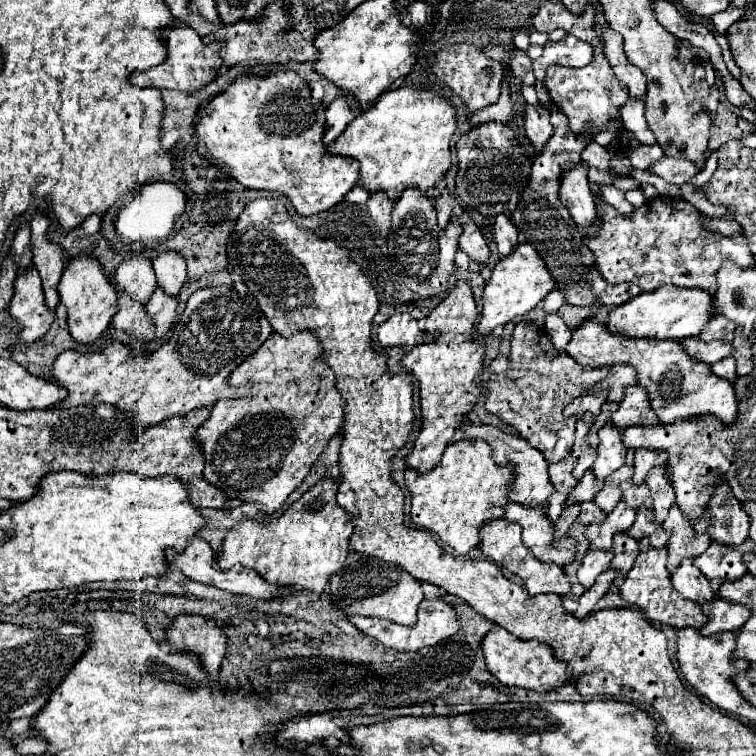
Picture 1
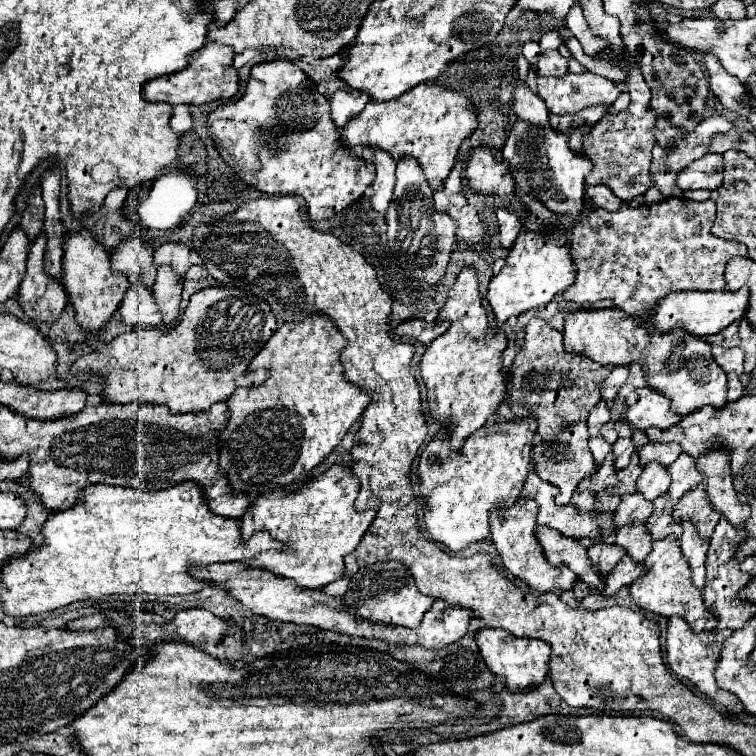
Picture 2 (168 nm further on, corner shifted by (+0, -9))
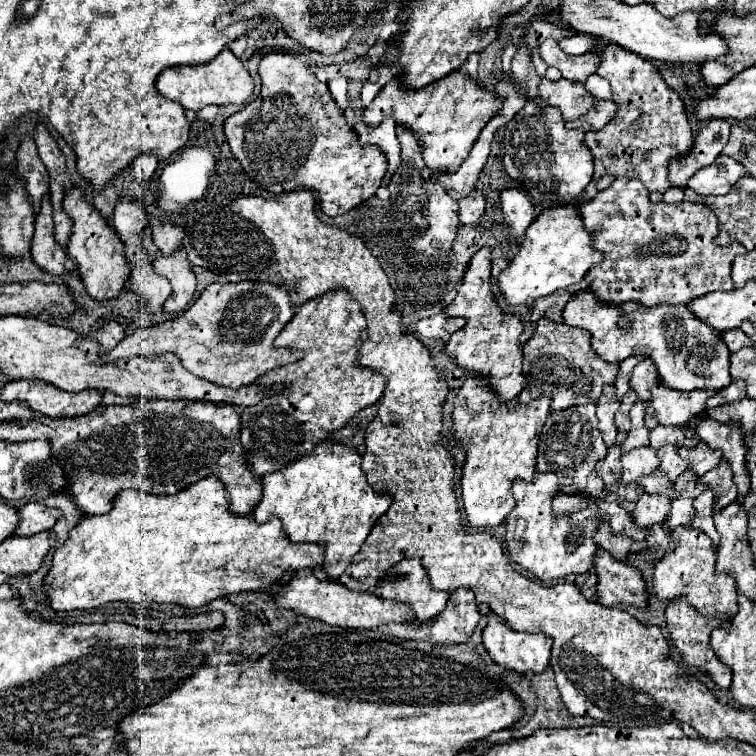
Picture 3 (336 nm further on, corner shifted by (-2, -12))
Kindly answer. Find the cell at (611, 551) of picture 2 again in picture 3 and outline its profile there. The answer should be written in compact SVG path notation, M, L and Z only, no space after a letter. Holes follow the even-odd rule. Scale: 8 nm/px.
M604 516L604 520L600 522L600 530L598 530L598 534L594 536L594 542L596 542L600 548L608 550L608 552L610 552L614 558L618 558L618 560L624 560L626 554L630 552L630 546L632 546L632 540L630 540L628 536L618 536L618 534L610 532L610 522L606 520L606 516Z

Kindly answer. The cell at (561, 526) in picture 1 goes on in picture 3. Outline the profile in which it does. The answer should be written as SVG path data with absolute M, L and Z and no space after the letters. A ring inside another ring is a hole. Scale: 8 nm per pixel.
M594 470L590 476L588 476L588 486L586 486L586 492L590 494L590 496L596 496L596 498L600 498L600 500L604 500L606 498L606 490L604 490L604 480L598 476L598 472Z

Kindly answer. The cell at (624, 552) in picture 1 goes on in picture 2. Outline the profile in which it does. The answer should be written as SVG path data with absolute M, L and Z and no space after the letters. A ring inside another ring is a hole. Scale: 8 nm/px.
M632 523L632 525L624 525L616 529L614 543L626 549L628 557L632 557L632 561L636 563L642 563L652 549L652 539L648 537L644 523Z

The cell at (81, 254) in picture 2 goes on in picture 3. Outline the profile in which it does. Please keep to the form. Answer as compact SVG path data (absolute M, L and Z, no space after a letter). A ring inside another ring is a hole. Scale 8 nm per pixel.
M70 188L66 192L64 210L72 220L72 232L70 232L70 240L66 244L66 250L78 264L80 278L86 286L86 292L96 300L116 298L122 292L124 282L130 276L130 266L124 256L124 244L122 244L120 236L100 216L100 212L84 200L84 192L80 188Z

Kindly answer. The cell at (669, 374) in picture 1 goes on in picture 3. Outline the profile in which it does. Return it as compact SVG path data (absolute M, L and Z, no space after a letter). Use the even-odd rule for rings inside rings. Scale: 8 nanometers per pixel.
M582 292L572 296L564 306L564 322L576 328L586 328L592 334L592 348L594 352L606 362L622 362L634 354L650 356L660 372L660 378L666 386L676 390L722 390L730 380L730 350L720 340L722 334L714 332L708 324L702 324L688 306L684 304L656 304L654 308L642 308L642 304L614 304L614 306L600 306L598 298L592 292Z

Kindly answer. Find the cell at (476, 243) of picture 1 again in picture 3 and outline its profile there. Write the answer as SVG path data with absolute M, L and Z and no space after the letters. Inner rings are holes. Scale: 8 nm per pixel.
M474 188L470 194L456 196L456 198L458 198L460 223L467 226L476 226L476 222L485 213L484 192L480 188Z

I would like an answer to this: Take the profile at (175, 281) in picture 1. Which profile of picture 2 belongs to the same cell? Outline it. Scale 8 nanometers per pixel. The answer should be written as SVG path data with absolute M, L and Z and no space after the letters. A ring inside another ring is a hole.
M164 243L162 247L158 247L154 251L154 261L156 267L160 265L168 265L172 267L172 271L182 277L188 269L190 269L190 249L182 243Z

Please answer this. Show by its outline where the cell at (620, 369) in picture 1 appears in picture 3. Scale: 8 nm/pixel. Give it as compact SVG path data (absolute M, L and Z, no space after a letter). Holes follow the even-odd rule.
M646 358L642 360L634 372L632 372L632 380L630 380L630 388L634 388L640 396L640 400L650 400L652 394L650 394L650 388L654 384L660 382L660 376L658 376L658 368L654 368L654 360Z

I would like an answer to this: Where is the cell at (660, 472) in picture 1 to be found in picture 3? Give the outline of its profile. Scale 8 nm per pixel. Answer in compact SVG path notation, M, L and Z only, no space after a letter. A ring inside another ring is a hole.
M698 442L698 444L692 446L692 448L682 448L682 450L680 450L680 456L690 462L690 468L692 468L698 476L702 476L704 472L712 470L712 468L718 464L718 460L722 458L722 452L710 448L708 444Z

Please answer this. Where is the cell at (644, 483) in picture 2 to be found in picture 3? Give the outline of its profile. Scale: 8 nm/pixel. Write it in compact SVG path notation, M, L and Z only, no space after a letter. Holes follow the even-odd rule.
M666 444L658 450L658 458L660 458L660 468L664 472L668 472L668 476L672 480L676 480L684 470L686 470L686 460L680 458L678 454L678 446L672 446L672 444Z

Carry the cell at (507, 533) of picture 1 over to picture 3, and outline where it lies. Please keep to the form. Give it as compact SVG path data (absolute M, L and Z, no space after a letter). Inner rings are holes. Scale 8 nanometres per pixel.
M536 472L536 476L530 482L516 480L512 484L516 506L506 518L508 552L516 564L530 570L542 582L554 582L570 574L588 572L598 550L598 546L592 540L598 532L598 506L590 504L580 512L556 516L552 512L552 500L556 494L562 492L562 486L570 486L570 478L552 472Z

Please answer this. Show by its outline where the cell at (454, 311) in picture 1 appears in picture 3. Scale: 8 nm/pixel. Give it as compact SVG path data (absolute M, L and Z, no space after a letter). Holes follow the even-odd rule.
M486 246L472 256L470 266L466 268L462 288L458 290L452 304L448 304L446 310L444 310L446 316L464 316L468 320L464 328L460 328L458 332L454 332L450 336L450 342L446 344L444 350L452 358L456 358L456 364L460 368L464 368L466 372L486 374L488 382L490 382L490 388L496 392L496 396L502 402L510 402L524 388L522 344L518 342L518 338L524 330L524 322L516 314L506 314L496 304L492 288L490 288L490 272L492 272L490 254L492 254L492 250Z

